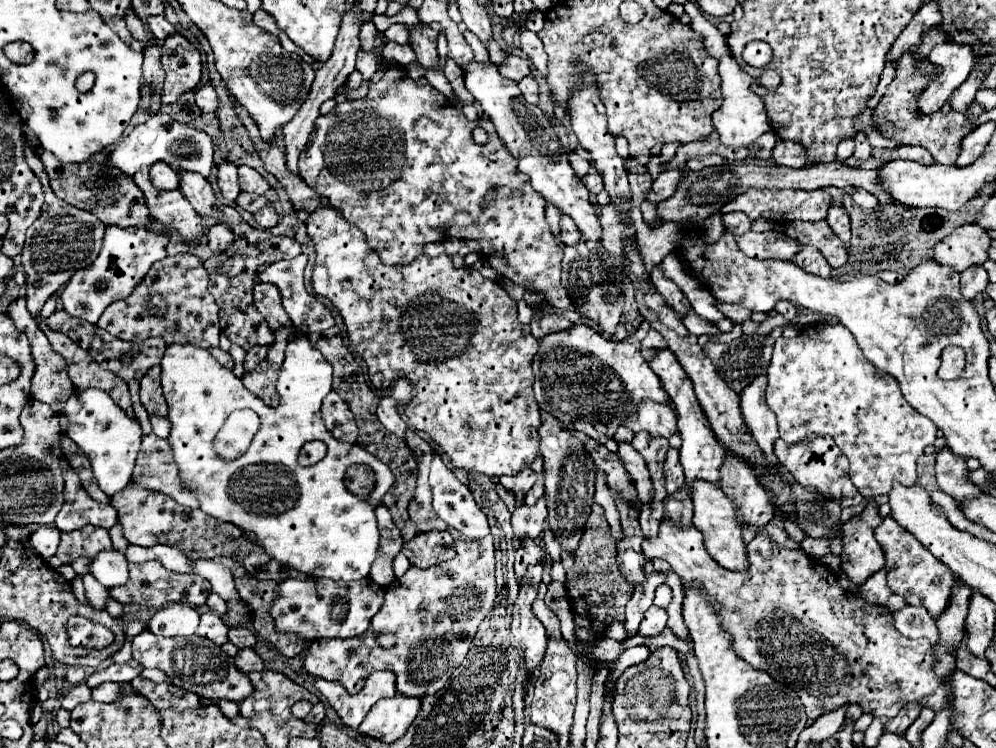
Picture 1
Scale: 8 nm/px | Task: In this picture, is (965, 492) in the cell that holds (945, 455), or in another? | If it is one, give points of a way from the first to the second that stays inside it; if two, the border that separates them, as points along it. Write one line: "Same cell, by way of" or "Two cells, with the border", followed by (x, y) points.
Same cell, by way of (958, 474)

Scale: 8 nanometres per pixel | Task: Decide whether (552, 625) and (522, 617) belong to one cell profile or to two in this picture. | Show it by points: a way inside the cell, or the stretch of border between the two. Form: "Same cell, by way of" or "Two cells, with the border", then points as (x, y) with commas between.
Two cells, with the border (542, 583), (538, 588), (537, 598), (533, 601), (532, 608), (533, 613), (543, 622), (549, 637)

